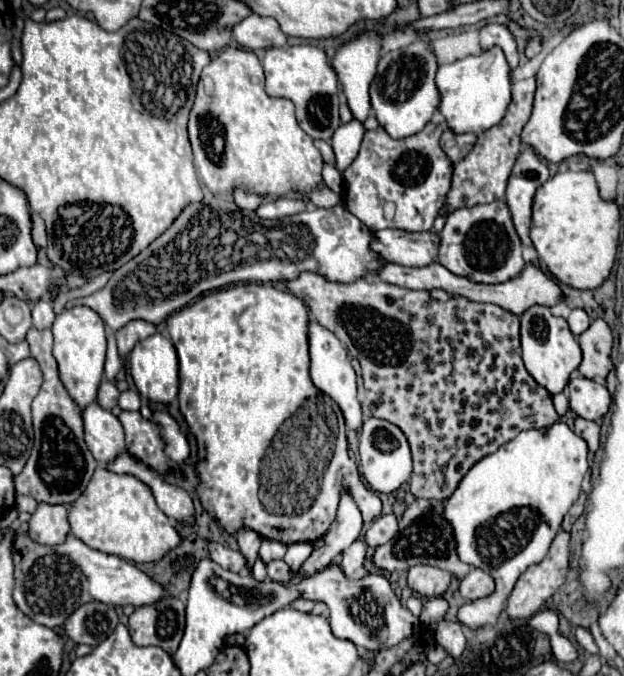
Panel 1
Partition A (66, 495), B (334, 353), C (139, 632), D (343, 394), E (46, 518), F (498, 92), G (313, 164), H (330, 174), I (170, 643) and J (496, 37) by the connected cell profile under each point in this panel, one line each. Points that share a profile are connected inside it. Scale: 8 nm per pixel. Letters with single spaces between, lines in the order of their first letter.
A
B D
C I
E
F
G
H
J

